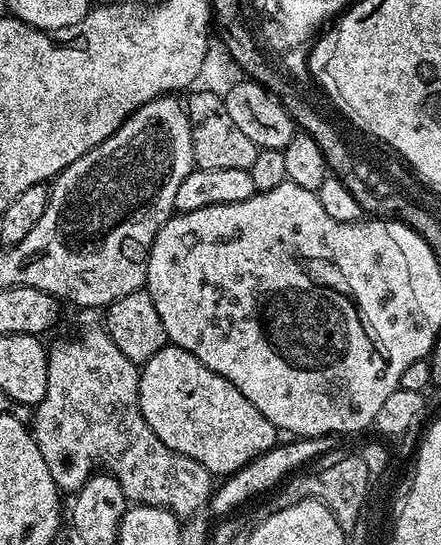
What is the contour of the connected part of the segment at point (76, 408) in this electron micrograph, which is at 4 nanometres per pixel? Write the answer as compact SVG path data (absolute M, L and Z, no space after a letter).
M103 326L84 327L80 335L51 344L48 352L48 376L46 397L35 404L30 419L30 430L36 439L38 449L54 477L61 492L75 493L83 487L97 469L113 475L129 504L141 507L161 507L174 513L181 520L201 514L209 506L214 490L214 476L193 459L182 453L171 451L165 443L146 425L140 408L141 368L108 335Z

